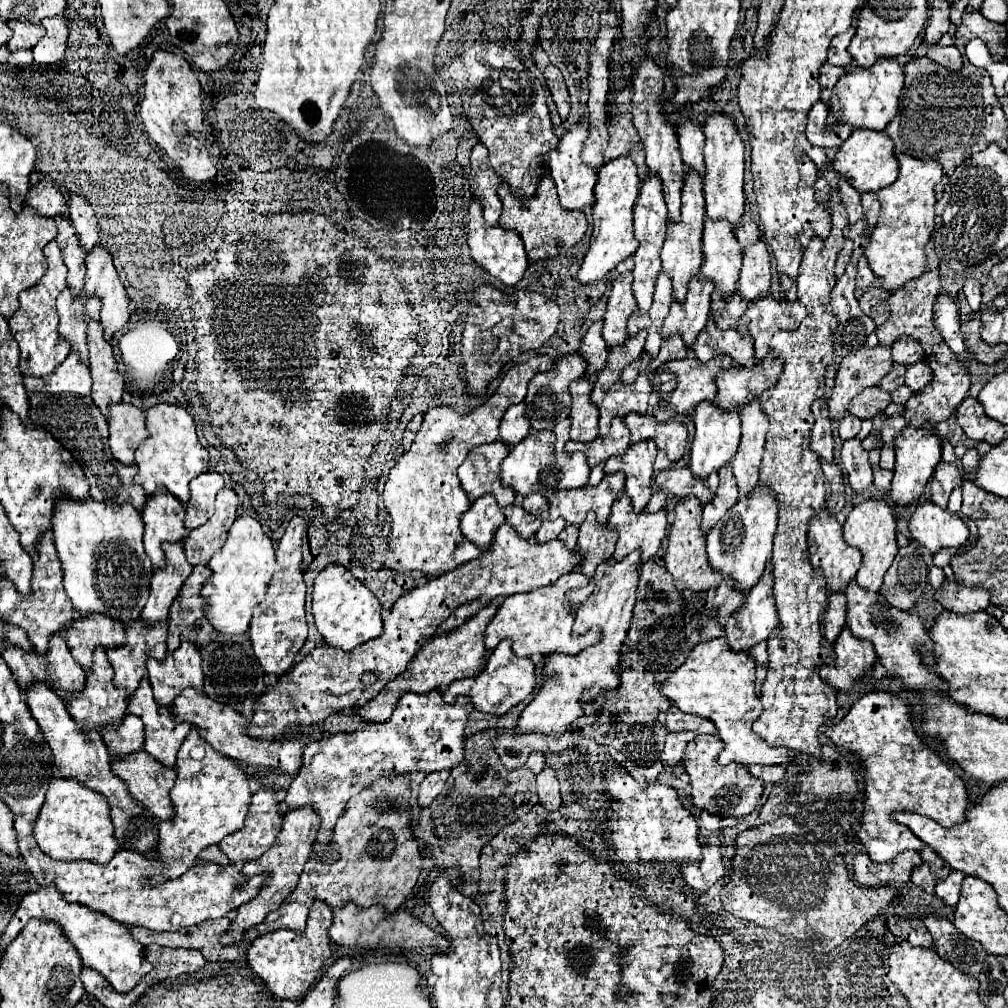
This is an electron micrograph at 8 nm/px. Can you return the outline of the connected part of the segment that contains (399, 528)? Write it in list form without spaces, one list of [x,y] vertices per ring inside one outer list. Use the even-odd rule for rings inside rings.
[[[546,355],[530,357],[528,361],[514,365],[502,379],[496,393],[472,413],[460,417],[450,407],[434,407],[424,415],[422,429],[416,433],[410,451],[404,453],[390,469],[382,493],[390,515],[390,549],[386,553],[384,569],[392,569],[396,573],[422,571],[426,577],[436,577],[456,569],[466,561],[476,559],[482,553],[482,549],[470,543],[460,531],[460,517],[464,511],[468,511],[470,499],[458,481],[456,469],[474,447],[498,441],[498,427],[506,409],[526,397],[526,385],[536,373],[552,367],[554,361]],[[448,433],[452,433],[454,439],[446,449],[442,449]]]

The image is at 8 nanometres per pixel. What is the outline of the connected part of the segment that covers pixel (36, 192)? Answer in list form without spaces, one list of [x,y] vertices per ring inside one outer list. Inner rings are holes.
[[[38,177],[36,181],[32,181],[32,187],[26,195],[26,205],[34,207],[40,215],[46,215],[46,217],[56,217],[56,215],[62,215],[62,217],[68,217],[68,205],[66,205],[68,197],[64,197],[60,193],[60,189],[48,181],[48,177]]]

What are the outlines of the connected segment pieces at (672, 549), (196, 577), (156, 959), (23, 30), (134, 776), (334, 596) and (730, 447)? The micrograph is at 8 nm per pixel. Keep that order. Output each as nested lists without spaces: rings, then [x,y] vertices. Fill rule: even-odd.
[[[684,497],[676,505],[676,519],[674,519],[674,523],[670,527],[670,533],[668,533],[668,551],[666,551],[666,557],[664,557],[664,567],[672,573],[674,581],[680,581],[690,591],[714,589],[724,579],[708,563],[706,537],[700,529],[700,521],[702,521],[702,503],[696,497]]]
[[[194,565],[194,571],[184,581],[178,597],[170,607],[168,617],[168,651],[172,653],[180,645],[180,637],[192,641],[196,647],[204,645],[204,641],[212,641],[216,631],[210,627],[204,617],[204,601],[200,597],[200,589],[210,575],[208,565]]]
[[[158,945],[146,947],[146,959],[154,965],[154,969],[140,981],[140,983],[146,983],[144,989],[148,989],[148,985],[154,981],[164,981],[168,977],[194,973],[206,965],[206,959],[202,957],[200,951],[170,949],[170,947],[158,947]]]
[[[10,21],[10,29],[14,31],[12,39],[8,41],[8,49],[32,49],[42,37],[44,37],[44,27],[34,25],[34,23],[20,23],[20,21]]]
[[[136,751],[136,753],[130,753],[126,757],[112,757],[110,767],[126,783],[130,795],[144,809],[148,809],[150,815],[154,815],[158,819],[172,819],[174,817],[174,809],[172,809],[172,801],[170,801],[170,789],[174,787],[174,781],[176,781],[176,771],[174,769],[158,763],[146,751]]]
[[[330,565],[314,581],[312,591],[312,615],[318,633],[330,647],[352,651],[354,647],[382,635],[382,605],[346,567]]]
[[[702,401],[694,413],[694,441],[690,449],[690,467],[696,477],[706,479],[712,471],[722,469],[734,457],[740,443],[740,411],[738,409],[720,409],[712,401]]]

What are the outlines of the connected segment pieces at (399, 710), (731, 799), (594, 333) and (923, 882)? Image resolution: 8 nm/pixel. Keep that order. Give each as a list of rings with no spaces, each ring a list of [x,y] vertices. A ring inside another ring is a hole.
[[[438,689],[422,695],[406,693],[398,701],[398,707],[394,709],[390,721],[366,725],[352,733],[338,733],[328,739],[308,743],[302,755],[302,767],[288,787],[286,805],[290,811],[308,805],[320,817],[322,825],[316,837],[320,849],[316,851],[316,857],[324,863],[334,863],[340,859],[340,855],[330,847],[330,835],[336,827],[338,817],[344,813],[348,799],[358,793],[358,777],[378,777],[380,771],[390,769],[388,763],[410,763],[410,771],[424,773],[454,769],[456,765],[460,765],[460,761],[464,761],[462,741],[468,711],[470,707],[446,703]]]
[[[696,735],[684,749],[684,769],[692,785],[692,803],[718,817],[746,817],[752,813],[762,797],[762,781],[752,777],[748,767],[740,763],[720,765],[718,753],[722,751],[722,741],[718,735]]]
[[[594,321],[588,329],[588,333],[582,339],[582,347],[580,347],[582,357],[588,361],[588,369],[586,369],[586,377],[594,377],[598,375],[608,359],[608,345],[602,337],[602,321]]]
[[[928,845],[920,849],[920,857],[922,857],[922,865],[912,871],[912,883],[922,887],[926,893],[934,893],[936,883],[949,875],[951,867]]]

